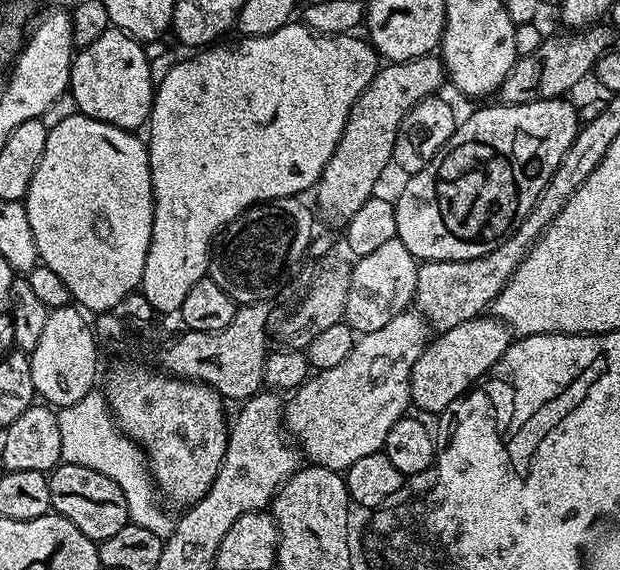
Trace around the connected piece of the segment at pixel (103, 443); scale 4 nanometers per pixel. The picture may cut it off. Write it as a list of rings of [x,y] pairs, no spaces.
[[[93,391],[82,395],[78,403],[63,406],[57,412],[56,418],[58,432],[62,434],[61,462],[66,465],[90,467],[90,471],[98,471],[98,475],[114,479],[122,495],[126,495],[129,522],[138,527],[146,527],[146,531],[154,531],[154,535],[161,539],[168,537],[172,533],[174,521],[173,518],[168,518],[169,510],[158,500],[158,490],[151,473],[148,472],[144,450],[117,429],[103,392]]]

